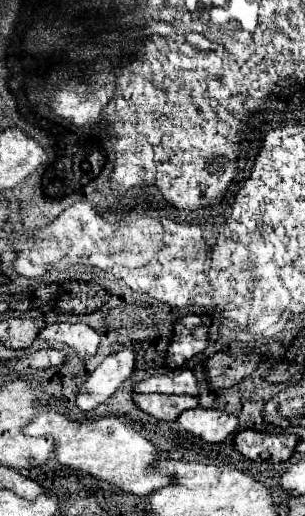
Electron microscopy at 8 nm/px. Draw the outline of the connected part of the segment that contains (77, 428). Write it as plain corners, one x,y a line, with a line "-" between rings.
43,411
27,425
27,435
53,435
55,439
55,459
63,467
71,467
83,471
87,475
99,477
125,493
133,495
149,495
165,485
169,485
169,477
163,471
153,467
157,451
155,447
131,427
127,427
117,417
105,417
97,421
63,421
67,417
57,415
55,411

